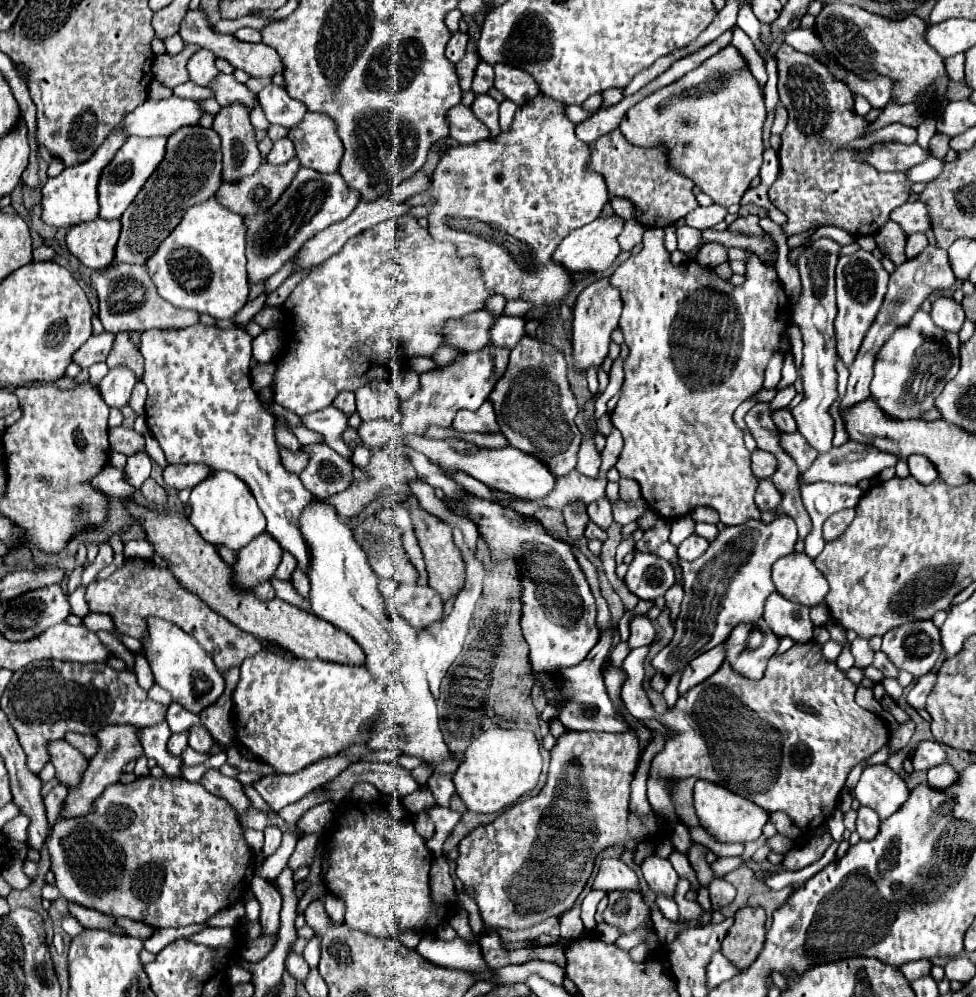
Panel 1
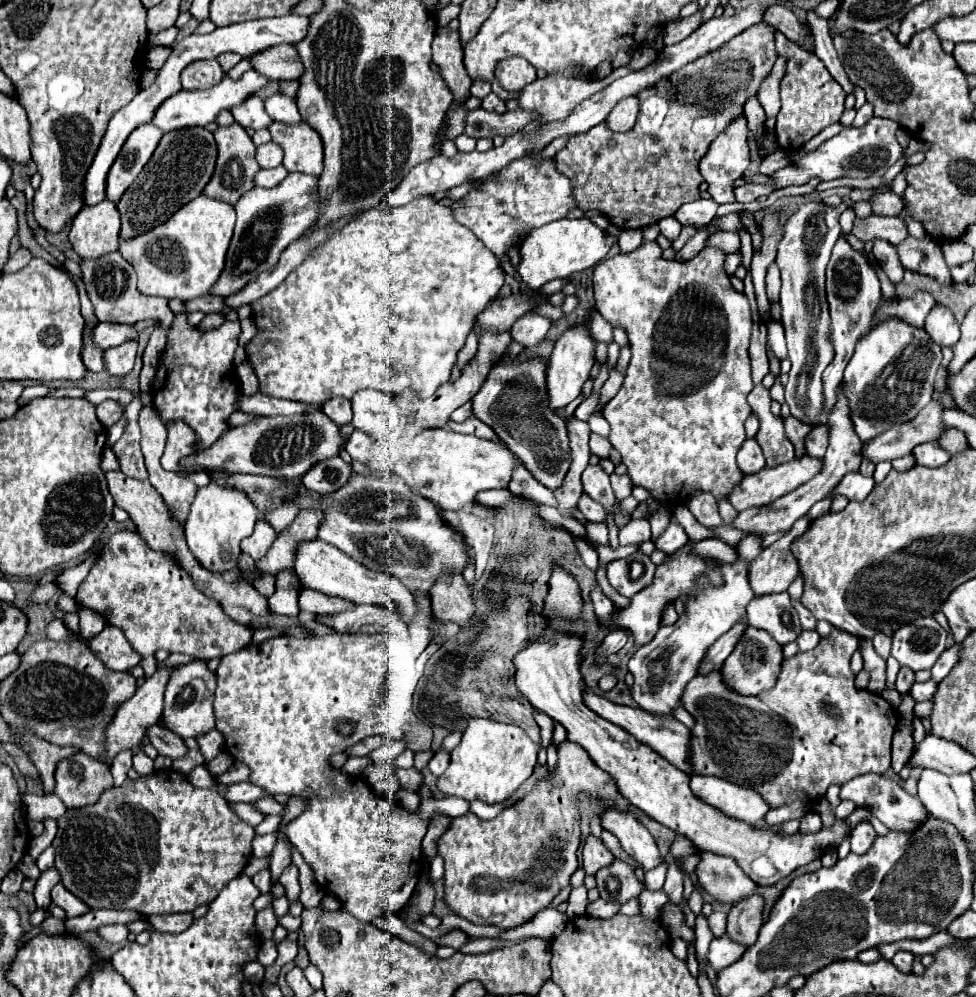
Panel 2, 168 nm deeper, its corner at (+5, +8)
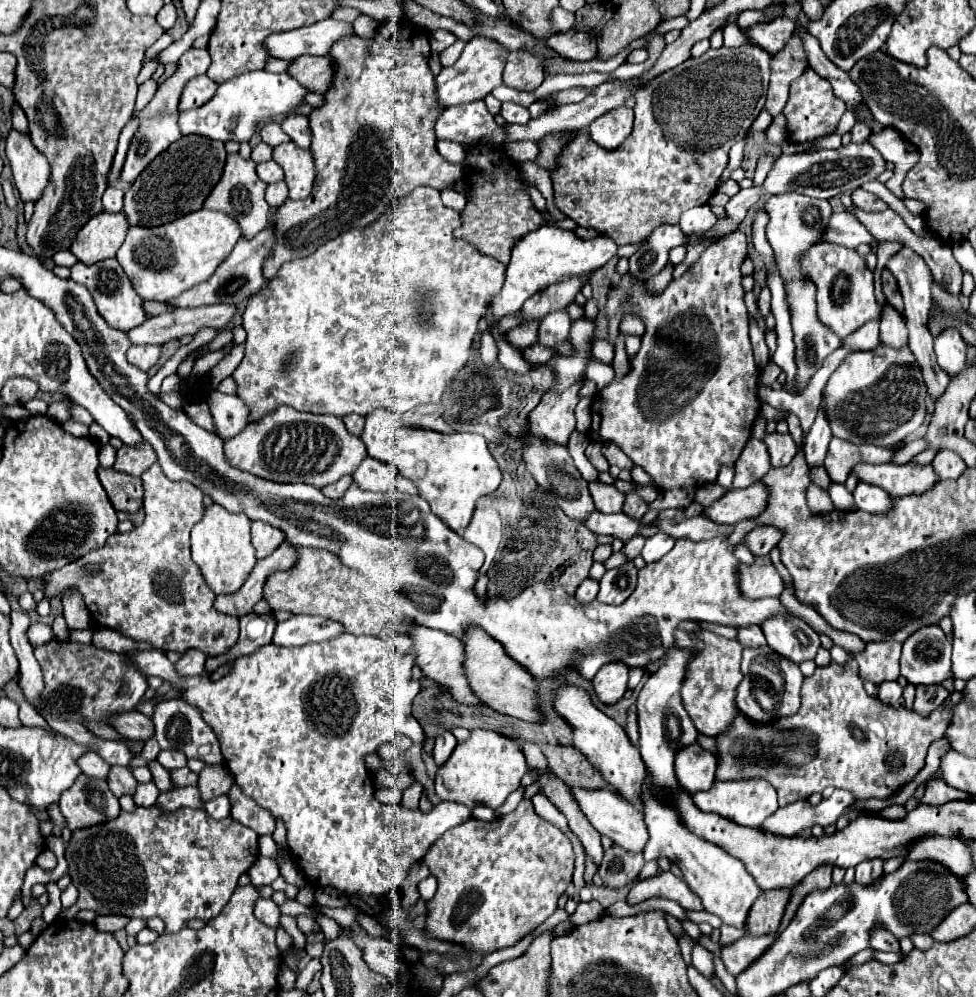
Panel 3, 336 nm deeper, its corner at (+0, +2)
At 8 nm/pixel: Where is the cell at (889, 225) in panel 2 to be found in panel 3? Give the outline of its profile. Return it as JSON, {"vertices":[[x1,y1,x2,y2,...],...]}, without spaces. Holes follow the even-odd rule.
{"vertices":[[849,212,833,214,821,240,841,244,847,248,857,248,859,244,873,244,873,242,877,244,877,240,873,240,873,236,865,230,865,226,861,226,861,222,857,222,857,218,853,218,853,214]]}

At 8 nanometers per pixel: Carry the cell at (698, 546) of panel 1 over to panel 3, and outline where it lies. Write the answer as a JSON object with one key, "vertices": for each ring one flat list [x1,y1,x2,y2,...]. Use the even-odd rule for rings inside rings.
{"vertices":[[655,534,653,538,647,538,643,550,641,550,641,558,645,562,657,562,665,552,669,552,673,548,673,538,669,538,667,534]]}

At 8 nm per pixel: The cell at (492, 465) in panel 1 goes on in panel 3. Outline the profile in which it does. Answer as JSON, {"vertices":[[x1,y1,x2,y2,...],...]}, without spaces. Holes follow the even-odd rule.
{"vertices":[[423,428,397,430,397,460,395,466,401,476,413,480,421,496,429,502,435,516,439,516,453,532,467,528,479,496,497,490,501,470,487,450,487,442,479,434,443,434]]}

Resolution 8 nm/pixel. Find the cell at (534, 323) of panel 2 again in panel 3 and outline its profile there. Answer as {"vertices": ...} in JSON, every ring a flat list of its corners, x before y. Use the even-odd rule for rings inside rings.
{"vertices":[[557,310,541,320,539,326,539,342,543,346,553,348,559,342,565,342,569,338,569,328,571,328,571,318,567,310]]}

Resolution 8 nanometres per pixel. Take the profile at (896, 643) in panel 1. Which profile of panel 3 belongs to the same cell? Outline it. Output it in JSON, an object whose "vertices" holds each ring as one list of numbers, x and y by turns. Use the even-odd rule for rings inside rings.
{"vertices":[[937,624,925,626,905,640,901,676,915,686,941,684,943,680,953,678,951,642]]}

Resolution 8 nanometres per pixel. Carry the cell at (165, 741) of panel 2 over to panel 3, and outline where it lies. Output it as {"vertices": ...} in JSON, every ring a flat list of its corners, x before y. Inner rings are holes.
{"vertices":[[129,710,129,712,119,712,109,716,109,724,123,736,129,740,139,740,145,742,151,734,153,734,153,720,137,710]]}

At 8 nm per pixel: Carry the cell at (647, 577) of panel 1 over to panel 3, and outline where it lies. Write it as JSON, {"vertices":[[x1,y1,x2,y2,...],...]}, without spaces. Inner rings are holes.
{"vertices":[[625,562,619,568,607,570,599,580,597,600,605,604,621,604,633,592,637,584,637,568,631,562]]}

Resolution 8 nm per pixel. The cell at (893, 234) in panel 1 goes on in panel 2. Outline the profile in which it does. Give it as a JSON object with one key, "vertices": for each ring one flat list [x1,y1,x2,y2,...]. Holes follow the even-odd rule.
{"vertices":[[874,240,872,254,876,256,876,260,880,260,878,264,884,268,884,272,888,274,888,278,890,278,892,282,898,284,898,282,902,280,904,268,902,268,902,264,898,262,896,246,890,244,890,242,884,242,884,240]]}

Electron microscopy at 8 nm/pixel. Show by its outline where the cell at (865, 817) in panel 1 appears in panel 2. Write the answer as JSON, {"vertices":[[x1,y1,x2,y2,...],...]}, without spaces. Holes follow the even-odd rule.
{"vertices":[[862,820,856,824,856,828,852,830,852,852,854,854,864,854,870,846,872,840,876,840,876,830,868,820]]}

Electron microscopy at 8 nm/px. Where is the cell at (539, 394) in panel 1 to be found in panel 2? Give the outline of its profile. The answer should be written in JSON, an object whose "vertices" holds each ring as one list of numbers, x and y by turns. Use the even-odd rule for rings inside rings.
{"vertices":[[502,358,480,392,472,398,474,416,494,428,498,438,524,462,532,476,554,490,562,484,570,468,570,444,564,420,550,408,548,388,546,388,548,362,534,358,524,362,514,362,514,358]]}

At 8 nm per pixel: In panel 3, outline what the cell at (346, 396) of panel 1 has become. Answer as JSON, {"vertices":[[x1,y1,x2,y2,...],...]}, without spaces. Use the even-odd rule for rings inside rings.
{"vertices":[[349,414,349,416,343,418,343,422,345,422,345,426,347,426,347,430,349,430,351,434,361,436,363,426,365,426,365,418,361,418,361,416,357,416,357,414]]}

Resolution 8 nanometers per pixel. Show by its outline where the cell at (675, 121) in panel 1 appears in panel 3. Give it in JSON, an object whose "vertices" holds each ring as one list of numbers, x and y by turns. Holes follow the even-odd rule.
{"vertices":[[621,106,593,120,589,126,589,134,591,140,597,142,601,148,615,150,631,134,631,128,633,128,633,110]]}

